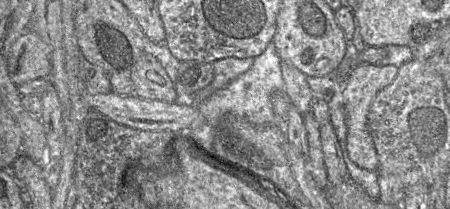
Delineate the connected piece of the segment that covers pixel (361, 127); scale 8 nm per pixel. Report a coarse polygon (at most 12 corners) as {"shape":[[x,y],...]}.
{"shape":[[361,64],[346,78],[343,98],[349,158],[377,171],[368,125],[377,94],[394,65]]}

